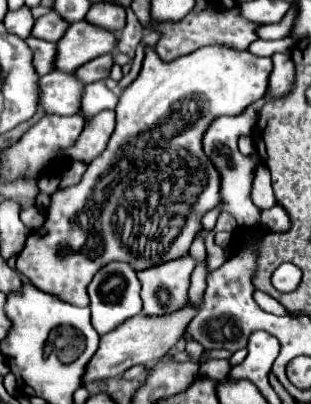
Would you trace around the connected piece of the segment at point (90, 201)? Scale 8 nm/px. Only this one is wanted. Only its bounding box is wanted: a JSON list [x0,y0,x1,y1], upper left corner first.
[16,45,270,307]

